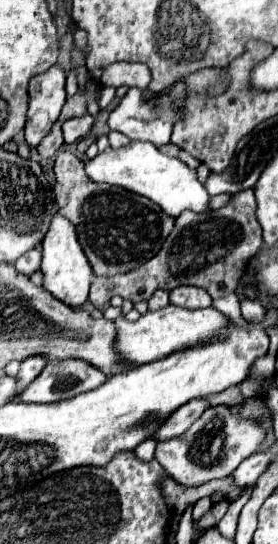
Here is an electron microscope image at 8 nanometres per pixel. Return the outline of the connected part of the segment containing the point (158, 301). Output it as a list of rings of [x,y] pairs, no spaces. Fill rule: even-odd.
[[[157,290],[153,294],[153,298],[149,300],[149,310],[159,310],[159,308],[165,308],[165,306],[169,306],[169,292]]]

